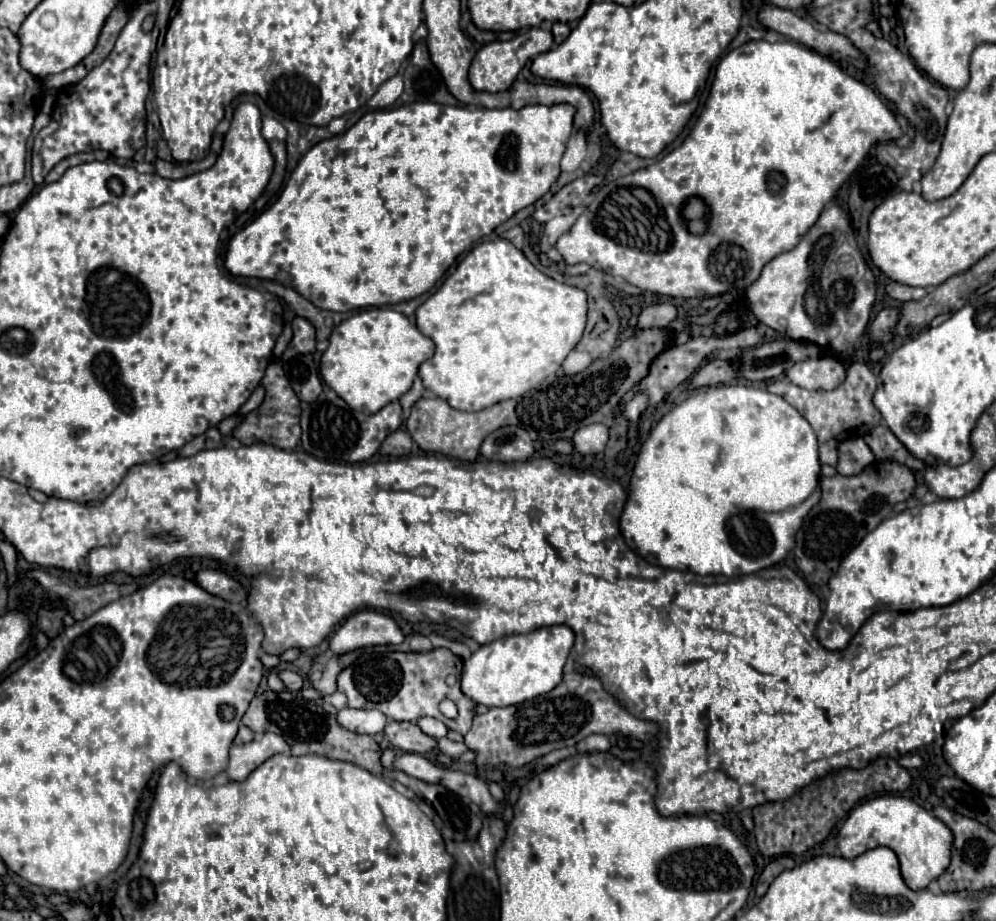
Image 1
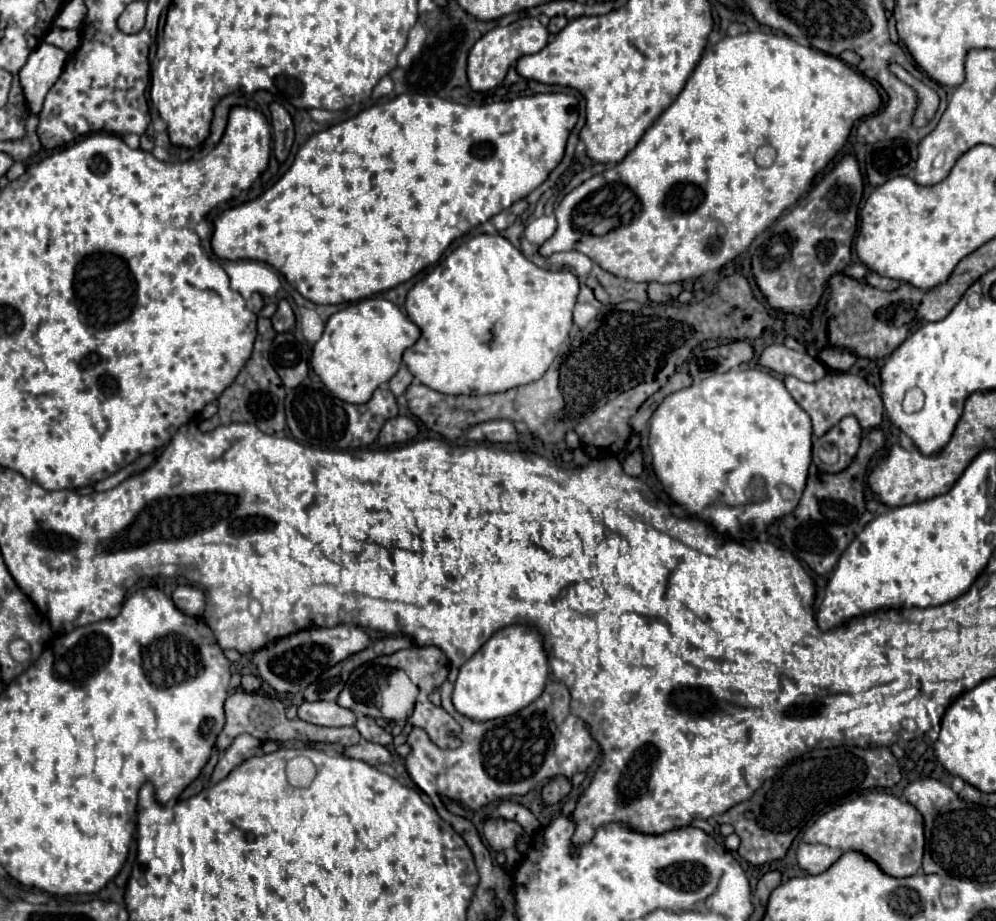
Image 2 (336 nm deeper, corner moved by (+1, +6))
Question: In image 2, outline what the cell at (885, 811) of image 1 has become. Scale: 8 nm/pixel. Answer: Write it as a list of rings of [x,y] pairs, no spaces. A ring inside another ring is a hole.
[[[882,790],[868,791],[831,808],[806,828],[804,839],[798,845],[798,865],[810,875],[818,875],[846,851],[868,855],[886,875],[916,875],[924,853],[924,819],[914,805]]]

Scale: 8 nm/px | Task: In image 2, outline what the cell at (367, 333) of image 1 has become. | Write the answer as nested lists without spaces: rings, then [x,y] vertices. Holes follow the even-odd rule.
[[[380,297],[362,299],[336,311],[328,319],[322,337],[314,345],[310,365],[324,385],[342,401],[368,403],[372,393],[398,373],[402,353],[412,347],[418,337],[418,325],[414,325],[400,307]]]

